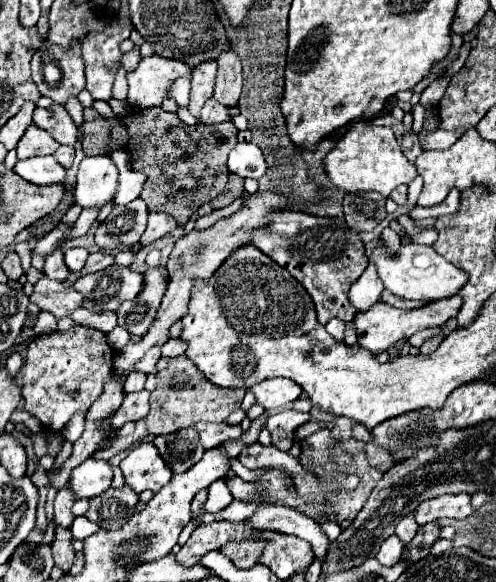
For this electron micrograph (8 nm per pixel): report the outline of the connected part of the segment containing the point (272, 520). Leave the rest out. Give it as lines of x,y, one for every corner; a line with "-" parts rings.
262,504
260,510
248,518
252,526
260,530
276,530
282,534
294,534
302,540
306,540
312,546
314,556
324,564
326,554
328,554
328,536
320,528
320,524
302,512
290,508
290,506
280,506
280,504

